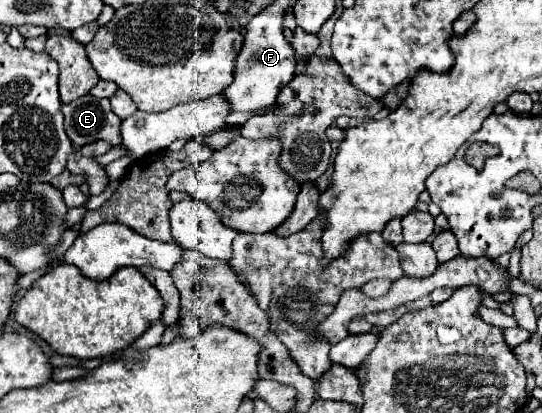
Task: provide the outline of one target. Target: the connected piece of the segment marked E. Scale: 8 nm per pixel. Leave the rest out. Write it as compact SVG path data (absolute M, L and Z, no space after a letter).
M92 95L78 97L76 101L62 105L66 117L64 129L74 147L94 143L98 139L108 141L110 145L120 145L120 123L122 119L110 109L108 99L98 99Z

